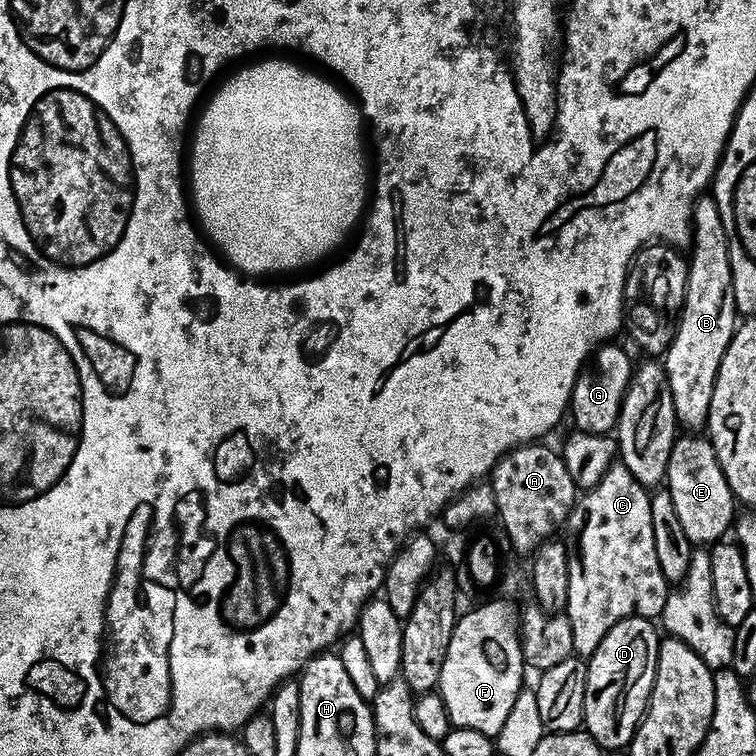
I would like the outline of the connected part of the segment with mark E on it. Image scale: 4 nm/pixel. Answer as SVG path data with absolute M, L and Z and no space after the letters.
M700 434L677 435L670 452L666 487L670 498L674 498L674 510L682 521L682 531L692 545L711 546L723 541L727 532L729 535L738 501L726 482L726 474L722 474L722 466L718 466L711 440Z

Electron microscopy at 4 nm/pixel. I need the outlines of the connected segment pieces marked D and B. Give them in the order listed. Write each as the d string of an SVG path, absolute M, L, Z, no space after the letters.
M631 616L630 618L622 618L622 622L618 622L614 626L610 626L610 630L606 630L606 638L602 638L602 642L598 642L598 650L594 650L594 654L590 657L587 657L586 663L588 665L588 669L586 670L586 702L584 703L584 722L582 725L583 731L589 732L589 734L594 738L594 742L598 747L602 750L611 750L613 748L623 748L627 749L628 744L634 738L634 734L636 733L636 727L640 725L640 719L644 717L644 712L648 708L648 699L650 698L650 694L652 693L652 687L654 686L654 678L656 677L656 667L658 666L658 650L660 649L660 641L662 639L661 633L658 631L656 633L656 628L651 619L647 616Z
M701 195L692 206L691 248L680 321L674 324L672 342L662 356L662 365L668 376L677 425L684 430L700 430L708 422L710 398L714 394L718 366L722 366L722 354L726 354L726 346L738 327L726 226L722 226L722 214L718 214L711 195Z

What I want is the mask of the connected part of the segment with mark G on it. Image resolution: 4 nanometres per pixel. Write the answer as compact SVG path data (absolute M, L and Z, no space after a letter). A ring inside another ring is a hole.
M609 342L599 345L574 382L570 401L570 420L572 416L573 422L576 423L573 425L581 432L599 436L611 433L619 422L619 412L622 410L623 398L633 371L634 364L619 343Z

